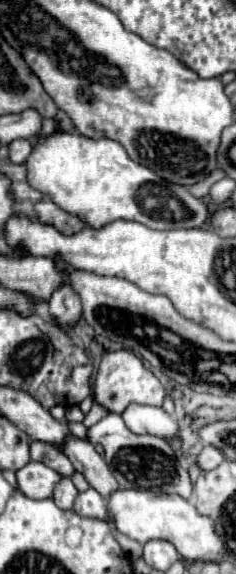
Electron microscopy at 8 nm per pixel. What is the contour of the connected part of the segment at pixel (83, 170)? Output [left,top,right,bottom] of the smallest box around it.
[25,131,209,229]

